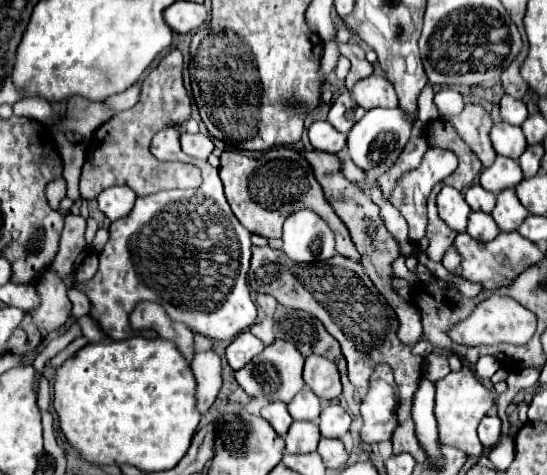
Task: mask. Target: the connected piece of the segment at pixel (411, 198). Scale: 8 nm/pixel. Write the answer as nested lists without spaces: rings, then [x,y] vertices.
[[[431,148],[425,152],[419,168],[411,170],[409,174],[405,174],[401,178],[401,182],[397,184],[397,188],[391,194],[391,204],[403,214],[403,218],[409,224],[409,238],[413,242],[419,242],[425,236],[425,226],[427,226],[427,196],[433,190],[433,186],[437,182],[441,182],[443,178],[447,178],[449,174],[453,174],[457,168],[457,156],[451,150],[439,150],[439,148]]]

